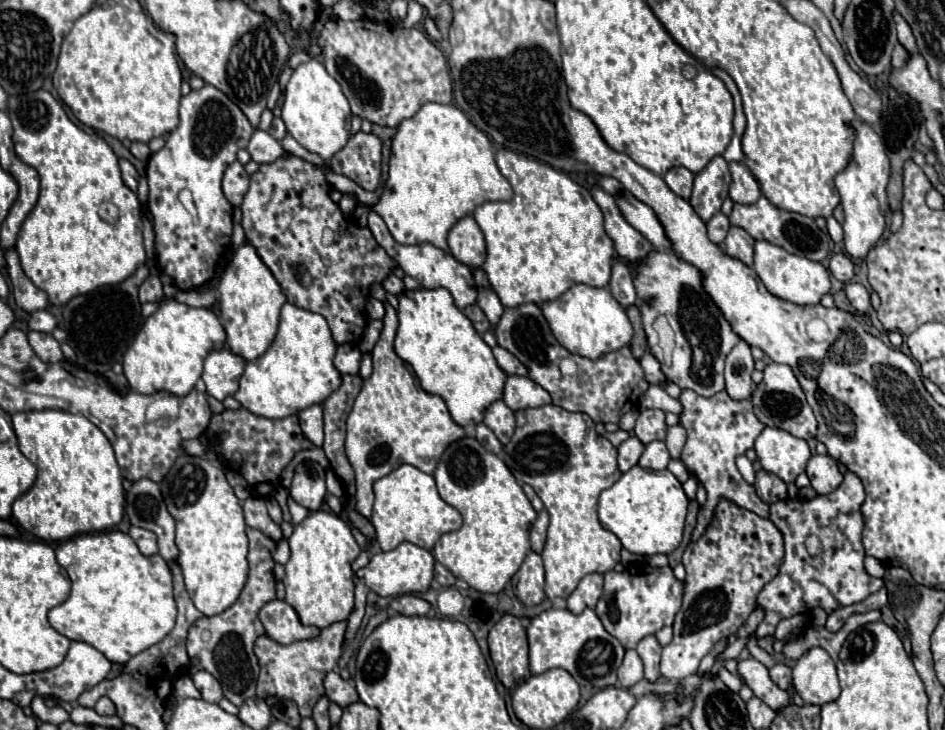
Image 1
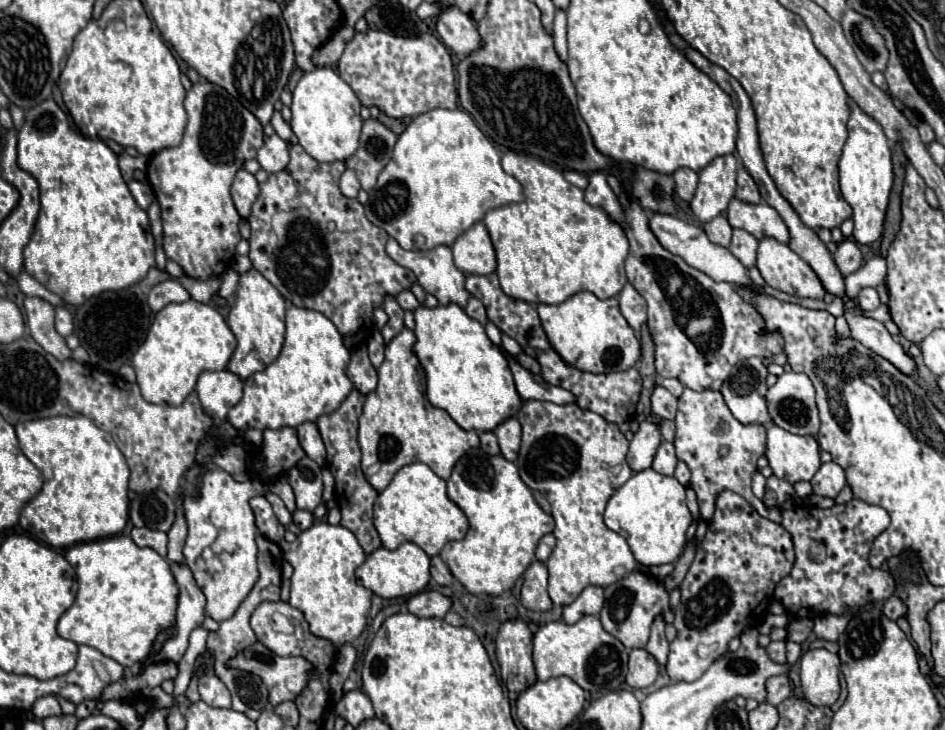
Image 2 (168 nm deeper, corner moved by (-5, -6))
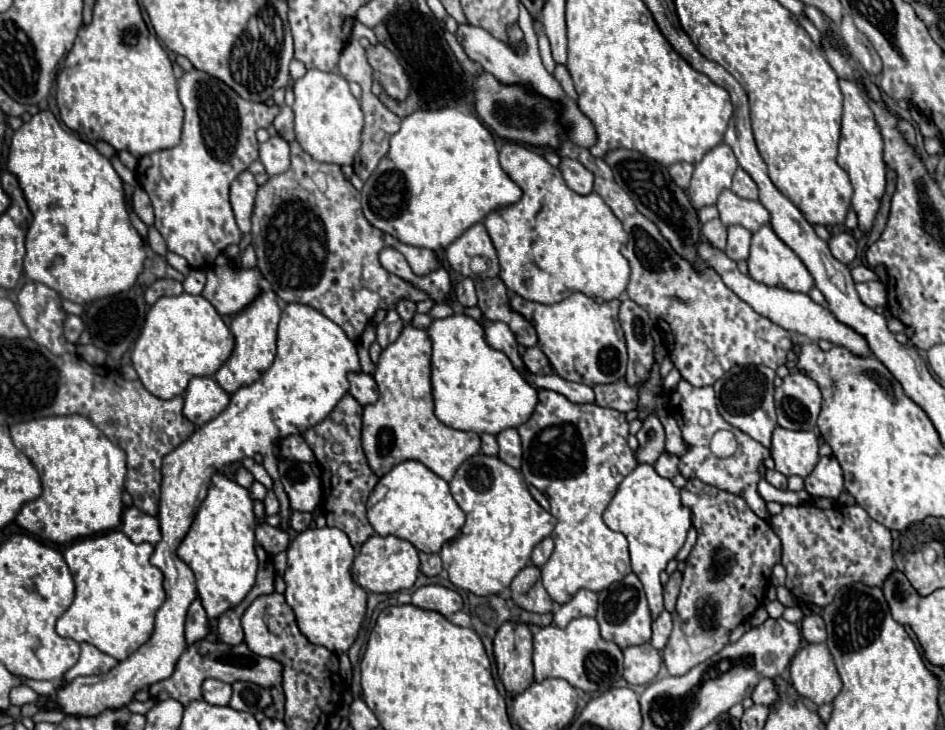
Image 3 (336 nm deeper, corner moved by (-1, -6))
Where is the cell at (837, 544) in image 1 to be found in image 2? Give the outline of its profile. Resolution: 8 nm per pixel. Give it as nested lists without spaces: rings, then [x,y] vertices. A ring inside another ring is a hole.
[[[852,499],[832,509],[794,507],[782,511],[782,527],[792,535],[796,561],[792,571],[778,583],[774,597],[784,605],[790,619],[818,617],[824,613],[850,613],[870,601],[886,601],[894,593],[894,581],[888,571],[874,569],[868,563],[872,541],[888,527],[890,515],[870,503]]]

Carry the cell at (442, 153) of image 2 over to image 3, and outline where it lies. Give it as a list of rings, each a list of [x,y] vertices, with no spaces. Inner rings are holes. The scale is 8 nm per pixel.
[[[444,107],[444,109],[436,109],[436,111],[414,111],[412,115],[404,117],[402,119],[402,125],[398,129],[398,133],[394,133],[390,137],[390,151],[388,155],[378,163],[378,167],[374,169],[374,173],[368,177],[368,181],[364,183],[362,187],[362,193],[360,193],[360,201],[362,201],[362,211],[364,211],[364,217],[374,225],[378,227],[380,231],[388,233],[388,235],[394,235],[398,241],[406,243],[406,245],[414,245],[414,247],[426,247],[426,249],[432,249],[432,251],[440,251],[440,249],[446,249],[454,239],[458,239],[458,235],[462,235],[468,227],[472,227],[474,223],[482,221],[488,213],[500,209],[500,207],[506,207],[506,205],[512,205],[512,203],[518,203],[522,197],[522,189],[502,171],[500,163],[498,163],[498,151],[496,151],[496,143],[494,143],[494,135],[492,131],[472,113],[462,113],[454,107]]]

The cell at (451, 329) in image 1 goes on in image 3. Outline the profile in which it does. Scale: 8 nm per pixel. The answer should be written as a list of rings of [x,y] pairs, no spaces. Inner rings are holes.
[[[468,315],[436,319],[428,327],[432,339],[432,393],[436,417],[448,427],[474,433],[498,435],[506,427],[520,427],[530,419],[538,391],[522,377],[502,351],[492,349],[484,339],[484,329]]]

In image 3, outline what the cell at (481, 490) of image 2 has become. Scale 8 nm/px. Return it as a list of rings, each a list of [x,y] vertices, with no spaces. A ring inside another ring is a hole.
[[[484,453],[462,463],[450,481],[450,493],[466,513],[466,523],[458,535],[442,547],[442,565],[458,589],[482,597],[496,595],[528,565],[532,549],[552,533],[554,517],[534,501],[520,471]]]

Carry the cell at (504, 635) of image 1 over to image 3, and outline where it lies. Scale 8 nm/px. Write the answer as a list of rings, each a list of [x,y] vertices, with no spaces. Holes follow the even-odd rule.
[[[508,621],[494,637],[494,659],[498,677],[508,693],[522,693],[534,681],[532,633],[524,623]]]

